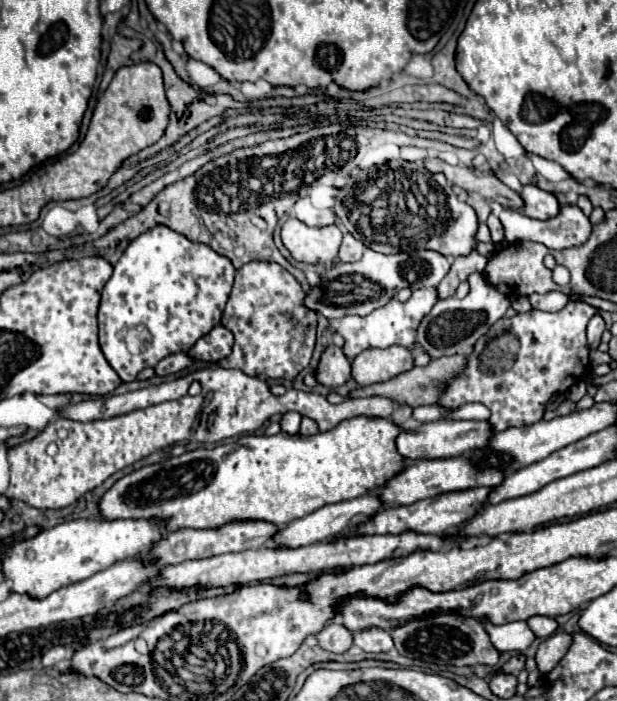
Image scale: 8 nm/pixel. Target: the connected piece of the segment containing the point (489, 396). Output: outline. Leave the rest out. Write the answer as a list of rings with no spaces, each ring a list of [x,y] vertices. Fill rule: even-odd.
[[[569,302],[559,312],[531,310],[499,320],[491,326],[491,332],[475,344],[467,368],[447,384],[439,404],[457,408],[467,402],[481,402],[491,410],[489,422],[495,430],[539,422],[553,394],[567,392],[589,374],[591,364],[585,328],[593,314],[595,308],[589,304]]]

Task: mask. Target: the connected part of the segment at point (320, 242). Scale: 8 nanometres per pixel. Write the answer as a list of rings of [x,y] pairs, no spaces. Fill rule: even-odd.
[[[289,216],[281,226],[281,240],[291,256],[309,264],[331,264],[337,258],[341,244],[341,230],[337,226],[313,228]]]

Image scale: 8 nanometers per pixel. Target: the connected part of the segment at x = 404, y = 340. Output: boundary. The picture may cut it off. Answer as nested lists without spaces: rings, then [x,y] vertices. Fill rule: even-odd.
[[[419,288],[419,290],[413,290],[413,294],[407,302],[399,302],[397,298],[391,298],[391,302],[373,310],[367,316],[341,318],[339,324],[335,324],[335,328],[345,338],[345,346],[343,346],[345,356],[349,360],[353,360],[357,354],[361,354],[367,348],[389,348],[393,344],[399,344],[405,348],[415,346],[415,330],[419,328],[419,322],[431,312],[437,298],[439,298],[437,288]]]

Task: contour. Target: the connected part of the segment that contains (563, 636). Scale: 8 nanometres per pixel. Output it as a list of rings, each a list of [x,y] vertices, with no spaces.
[[[555,632],[539,646],[535,660],[537,660],[541,674],[547,676],[557,666],[557,662],[565,656],[565,652],[569,648],[567,644],[571,644],[571,636],[567,632]]]

